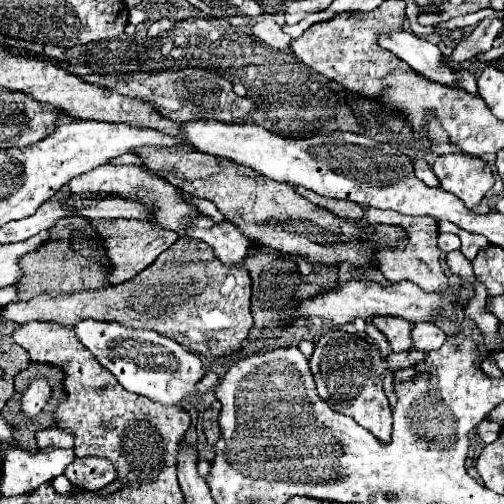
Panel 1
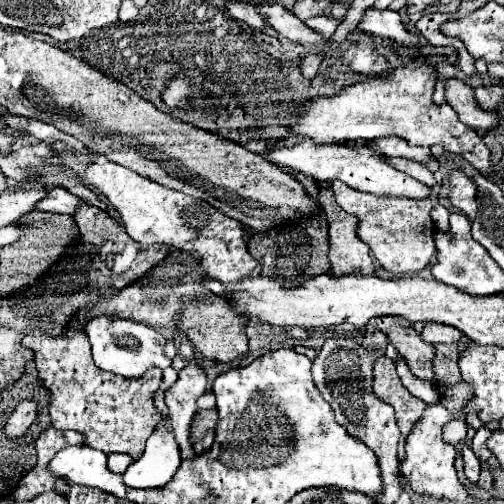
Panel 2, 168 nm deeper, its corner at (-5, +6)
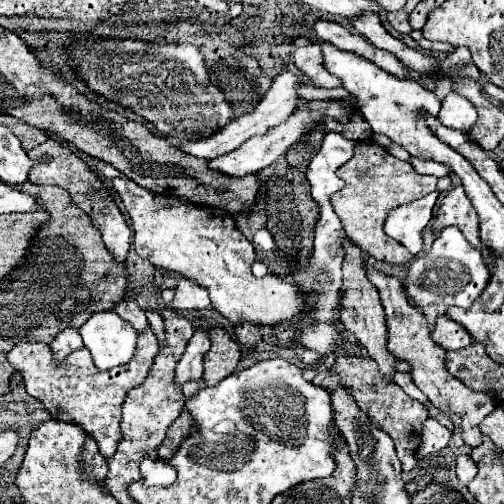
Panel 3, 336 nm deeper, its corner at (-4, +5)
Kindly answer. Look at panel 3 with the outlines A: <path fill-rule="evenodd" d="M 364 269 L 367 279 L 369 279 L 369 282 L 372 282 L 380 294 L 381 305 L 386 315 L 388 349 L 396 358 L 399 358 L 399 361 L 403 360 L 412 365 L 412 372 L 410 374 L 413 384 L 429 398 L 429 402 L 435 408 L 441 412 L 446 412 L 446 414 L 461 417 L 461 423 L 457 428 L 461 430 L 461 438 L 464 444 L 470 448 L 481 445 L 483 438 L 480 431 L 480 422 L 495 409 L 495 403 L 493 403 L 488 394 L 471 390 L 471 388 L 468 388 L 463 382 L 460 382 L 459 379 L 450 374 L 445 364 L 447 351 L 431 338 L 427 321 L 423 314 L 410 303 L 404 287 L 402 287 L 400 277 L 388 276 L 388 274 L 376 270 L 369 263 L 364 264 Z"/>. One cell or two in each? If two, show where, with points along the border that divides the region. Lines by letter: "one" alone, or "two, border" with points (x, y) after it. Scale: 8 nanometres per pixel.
A: one

